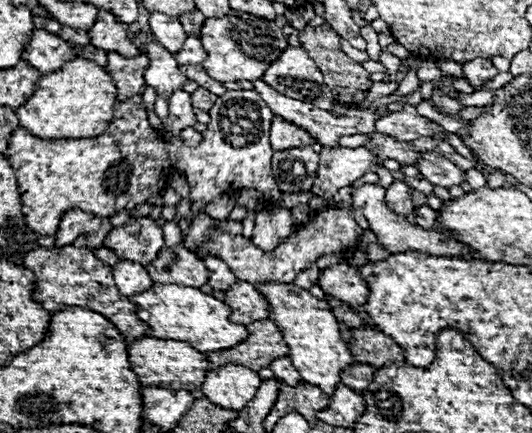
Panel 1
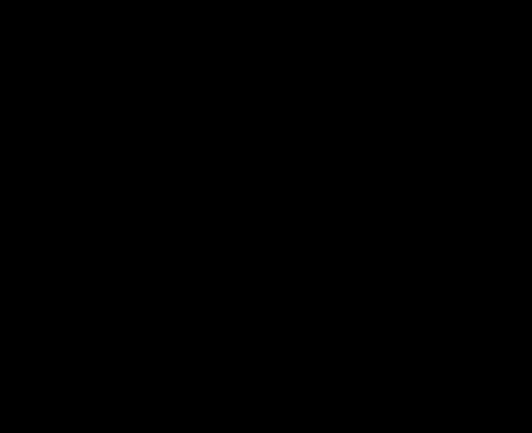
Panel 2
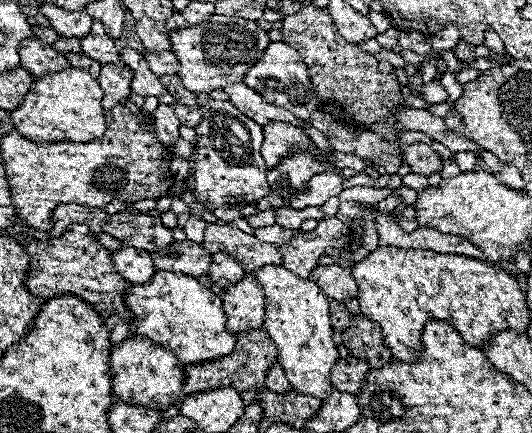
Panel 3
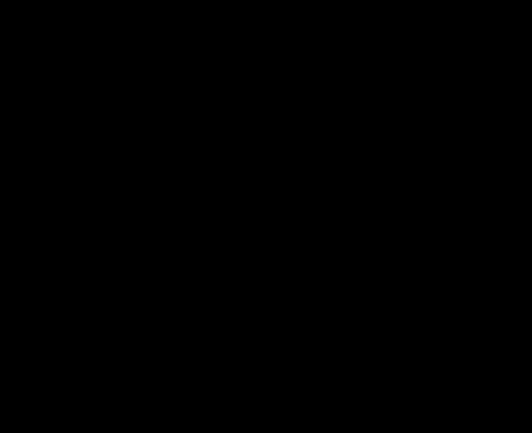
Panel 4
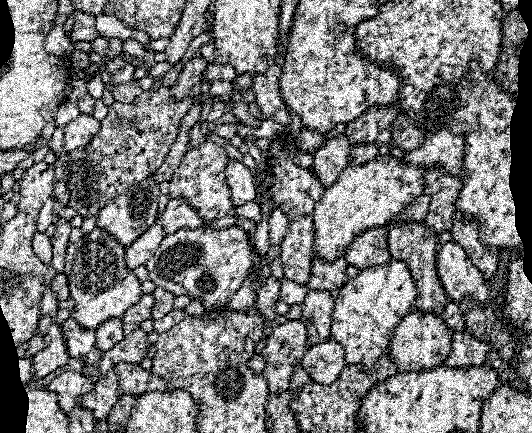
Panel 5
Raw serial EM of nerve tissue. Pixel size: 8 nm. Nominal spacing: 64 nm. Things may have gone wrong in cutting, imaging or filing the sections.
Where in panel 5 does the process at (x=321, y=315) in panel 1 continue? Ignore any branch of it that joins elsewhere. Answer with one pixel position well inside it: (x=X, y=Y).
(x=368, y=195)

